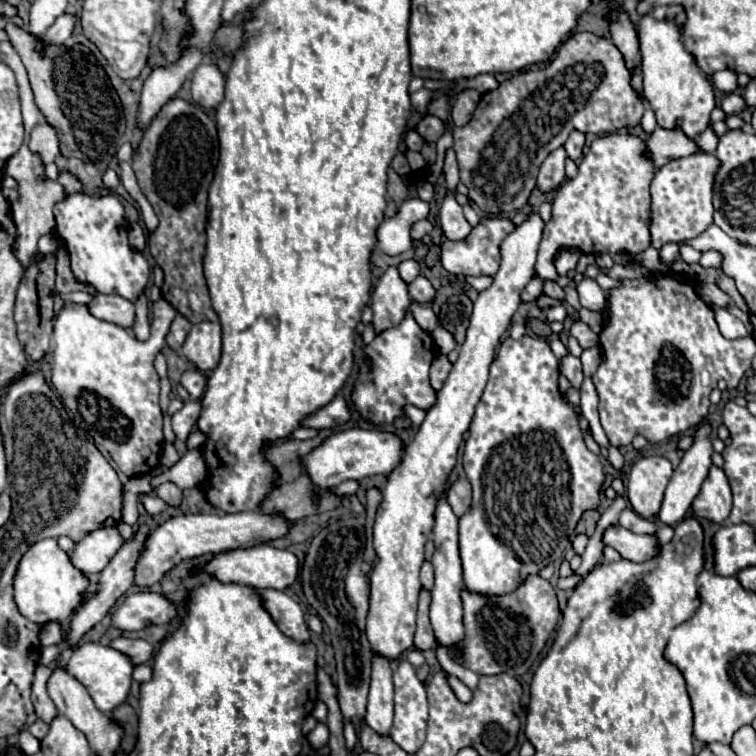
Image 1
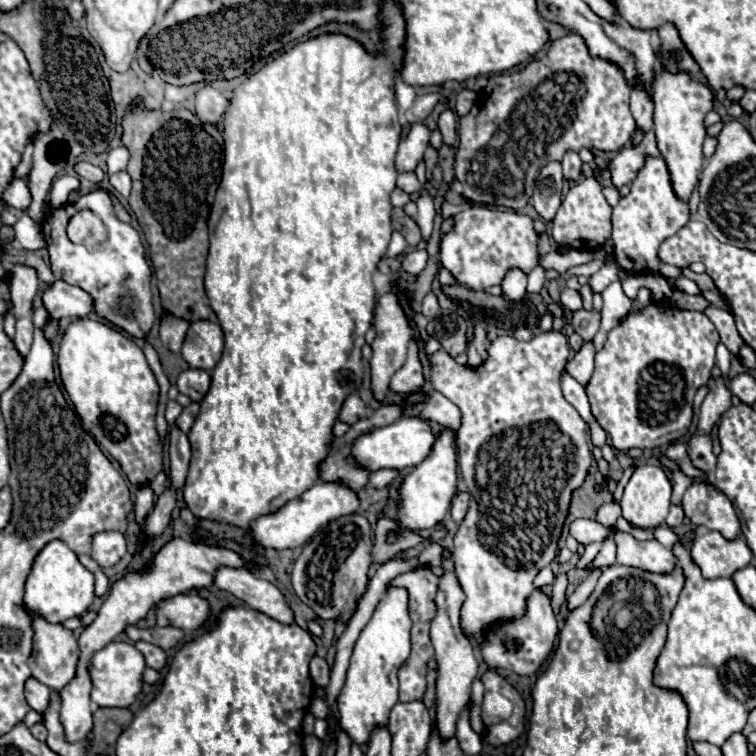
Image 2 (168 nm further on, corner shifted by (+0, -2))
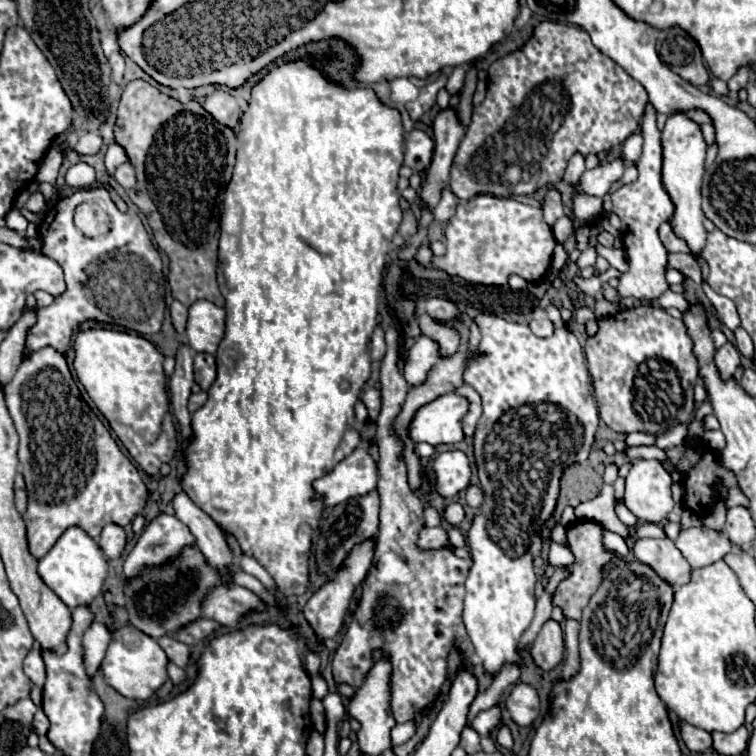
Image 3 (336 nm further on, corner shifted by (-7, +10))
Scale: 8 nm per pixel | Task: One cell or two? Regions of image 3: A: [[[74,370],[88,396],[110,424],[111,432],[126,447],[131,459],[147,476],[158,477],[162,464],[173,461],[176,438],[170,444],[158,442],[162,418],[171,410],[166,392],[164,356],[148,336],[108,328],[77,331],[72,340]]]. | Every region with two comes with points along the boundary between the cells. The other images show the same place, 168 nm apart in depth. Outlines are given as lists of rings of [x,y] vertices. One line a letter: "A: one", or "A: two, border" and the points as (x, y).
A: one

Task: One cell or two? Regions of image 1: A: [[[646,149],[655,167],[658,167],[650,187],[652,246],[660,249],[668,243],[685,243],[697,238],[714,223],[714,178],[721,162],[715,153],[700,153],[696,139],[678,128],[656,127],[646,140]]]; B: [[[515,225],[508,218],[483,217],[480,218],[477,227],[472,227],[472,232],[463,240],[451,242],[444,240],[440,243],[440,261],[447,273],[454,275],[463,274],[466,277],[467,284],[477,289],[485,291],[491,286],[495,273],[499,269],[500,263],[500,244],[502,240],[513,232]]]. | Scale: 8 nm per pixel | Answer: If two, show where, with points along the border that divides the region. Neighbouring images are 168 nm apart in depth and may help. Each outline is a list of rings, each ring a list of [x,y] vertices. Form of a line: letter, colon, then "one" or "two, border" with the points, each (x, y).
A: two, border (699, 153), (677, 157), (658, 168)
B: two, border (466, 277), (482, 274), (493, 277)

